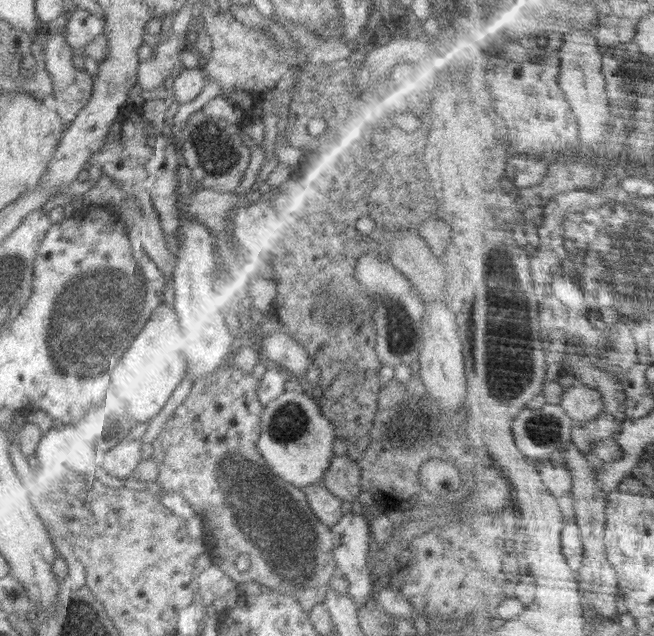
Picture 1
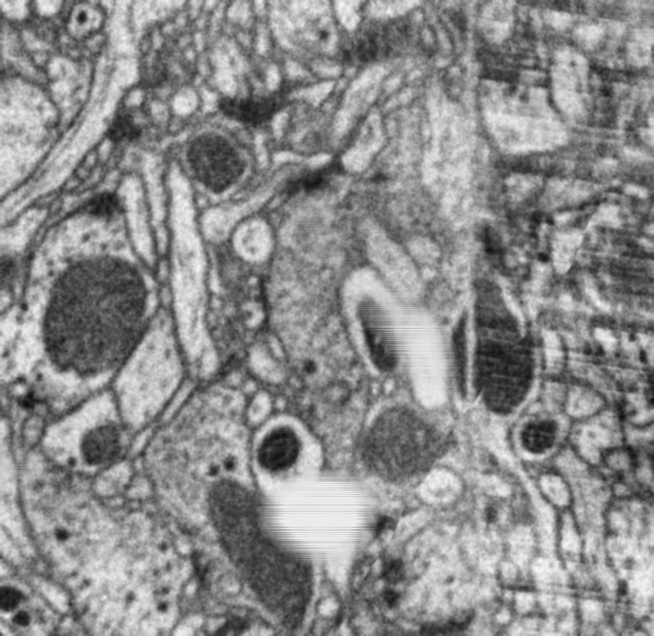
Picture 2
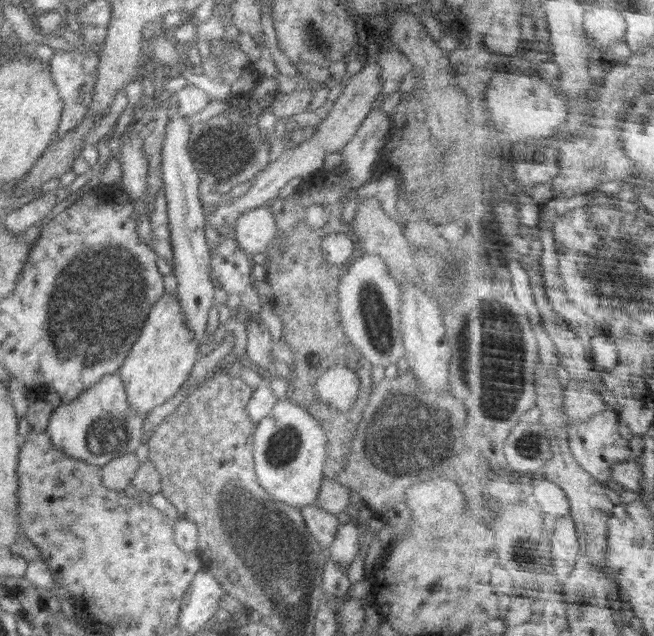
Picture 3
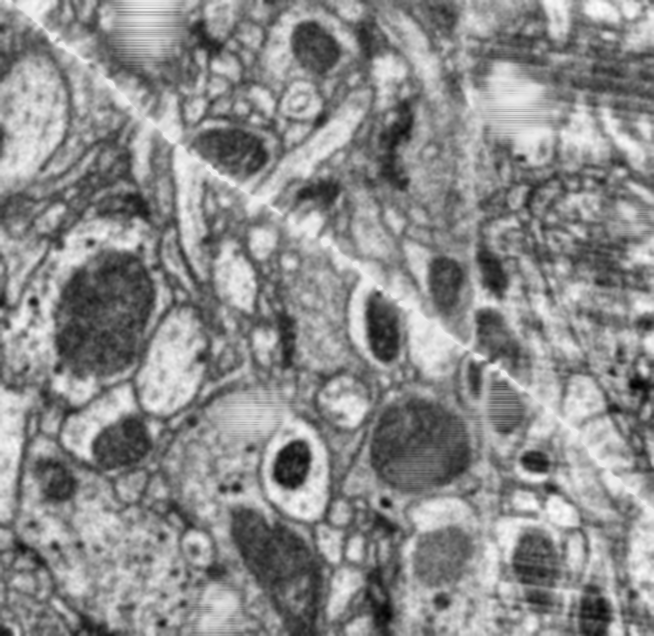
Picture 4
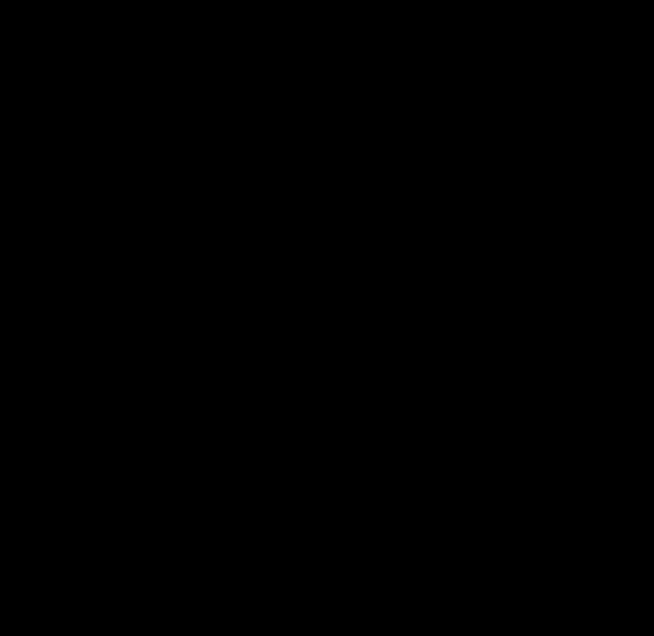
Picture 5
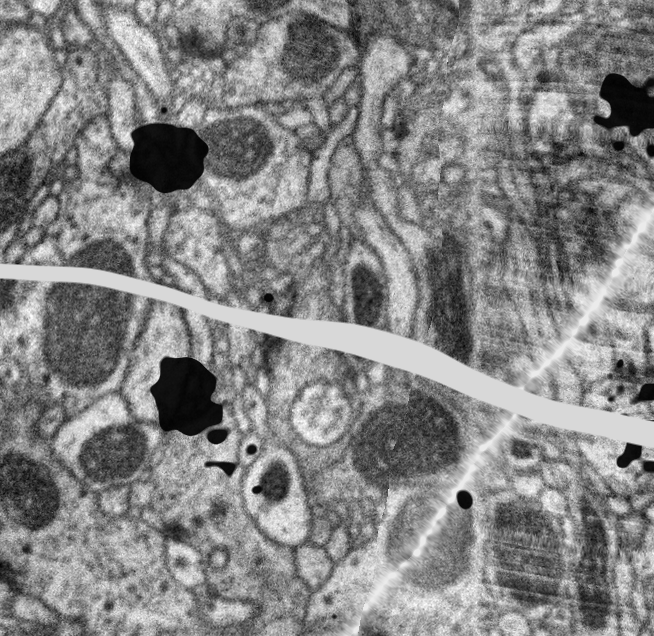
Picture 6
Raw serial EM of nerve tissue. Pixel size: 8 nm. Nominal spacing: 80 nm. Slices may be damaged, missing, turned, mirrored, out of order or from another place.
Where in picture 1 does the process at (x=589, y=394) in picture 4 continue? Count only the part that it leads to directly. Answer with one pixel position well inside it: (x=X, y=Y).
(x=584, y=404)

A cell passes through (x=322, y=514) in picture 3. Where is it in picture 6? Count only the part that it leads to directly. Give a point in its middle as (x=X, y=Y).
(x=313, y=566)

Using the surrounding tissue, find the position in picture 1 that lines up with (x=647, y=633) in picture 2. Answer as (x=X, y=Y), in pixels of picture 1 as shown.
(x=649, y=627)

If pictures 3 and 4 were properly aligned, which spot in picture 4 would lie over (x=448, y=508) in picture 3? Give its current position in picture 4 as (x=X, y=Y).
(x=458, y=521)

